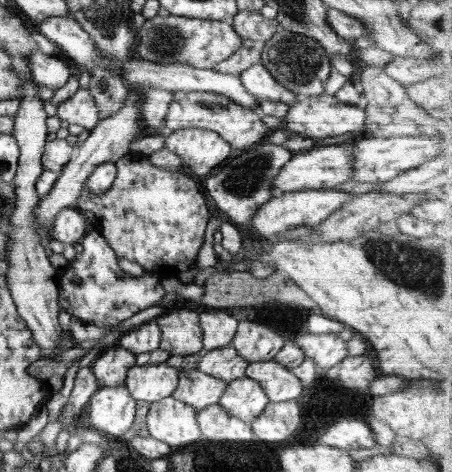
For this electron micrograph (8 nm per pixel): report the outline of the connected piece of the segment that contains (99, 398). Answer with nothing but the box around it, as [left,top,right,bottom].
[89,385,135,440]

